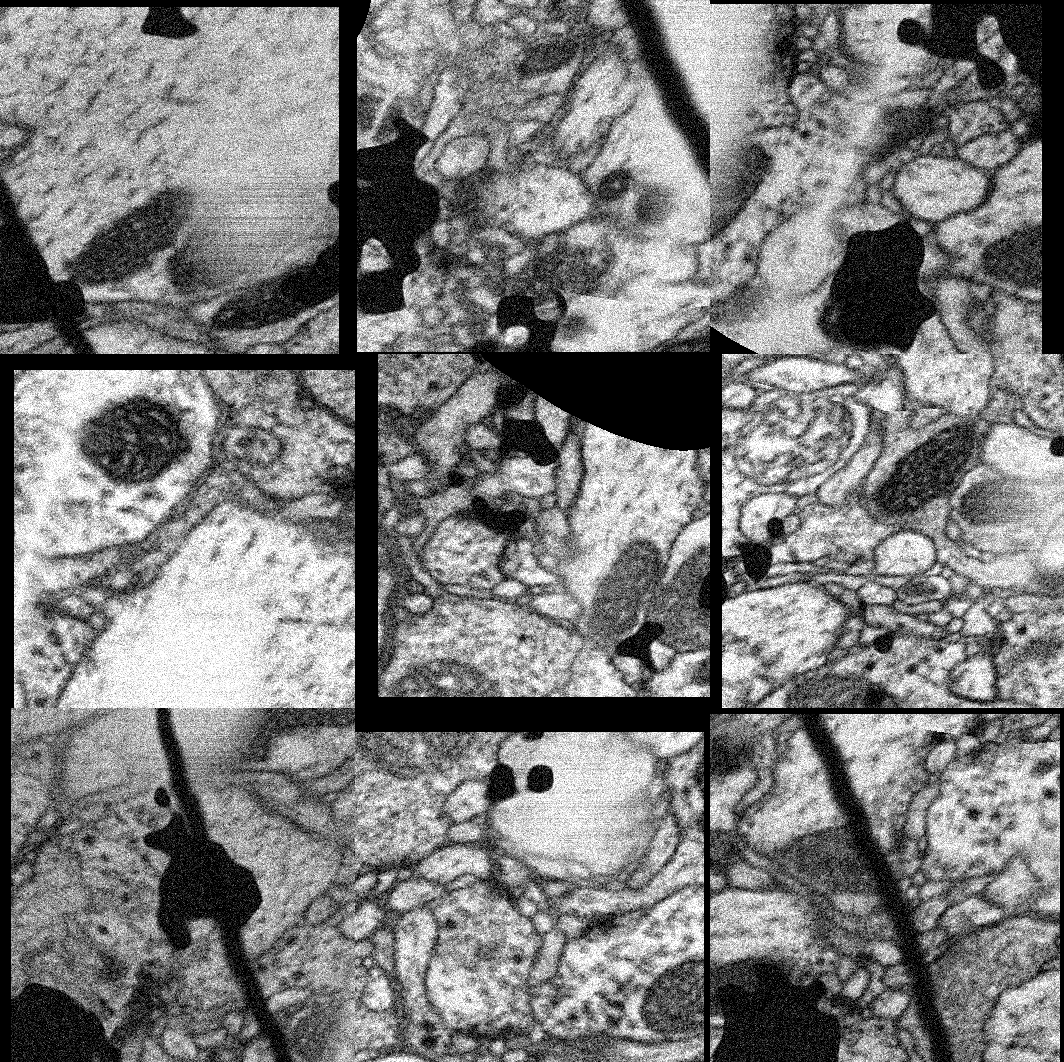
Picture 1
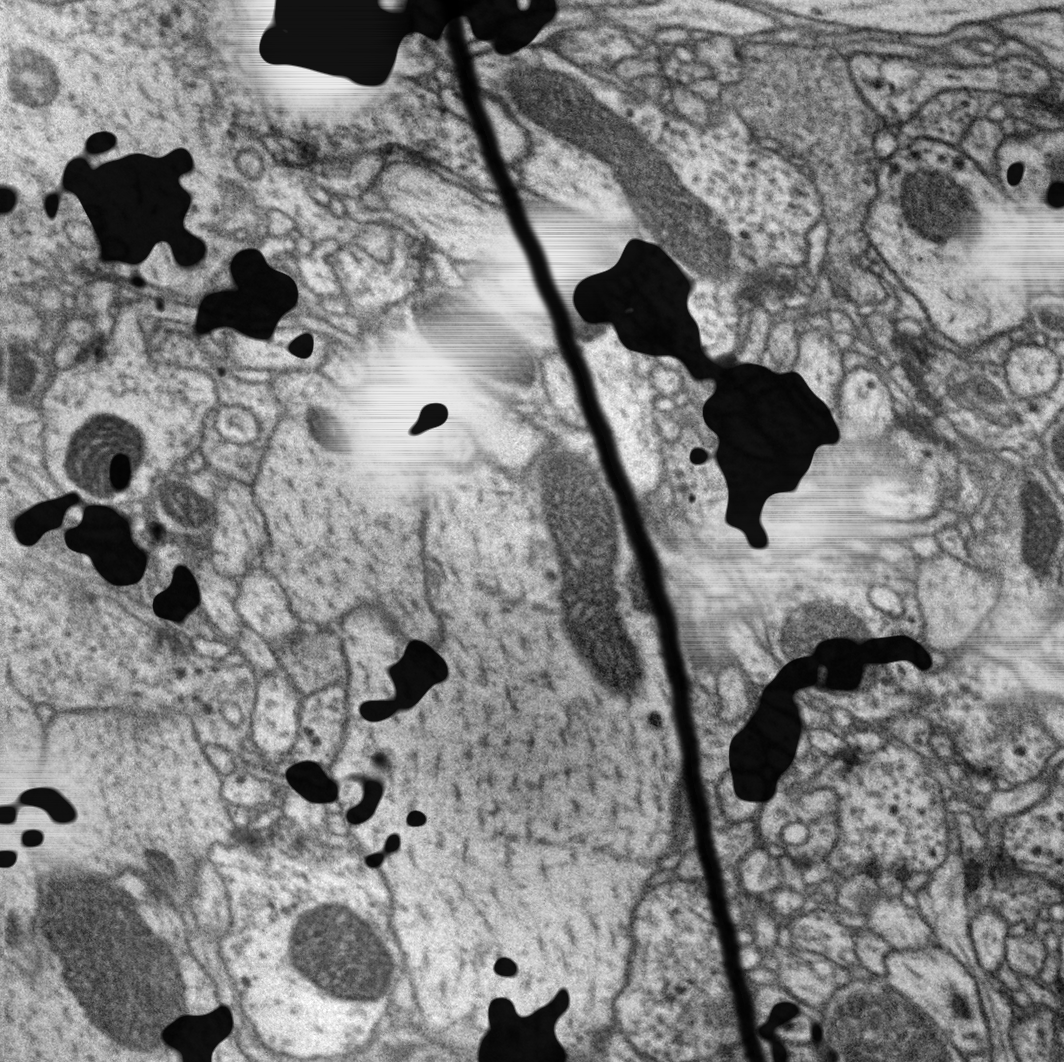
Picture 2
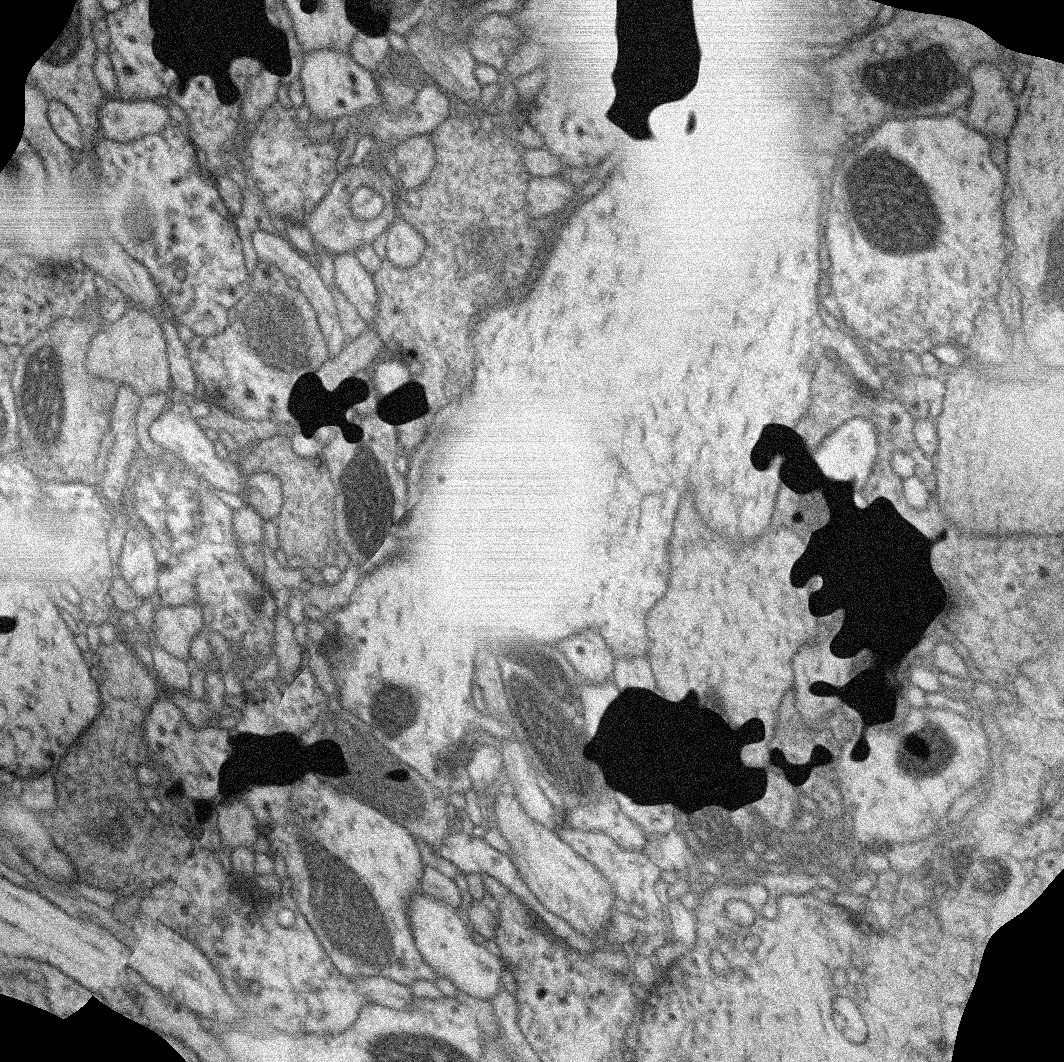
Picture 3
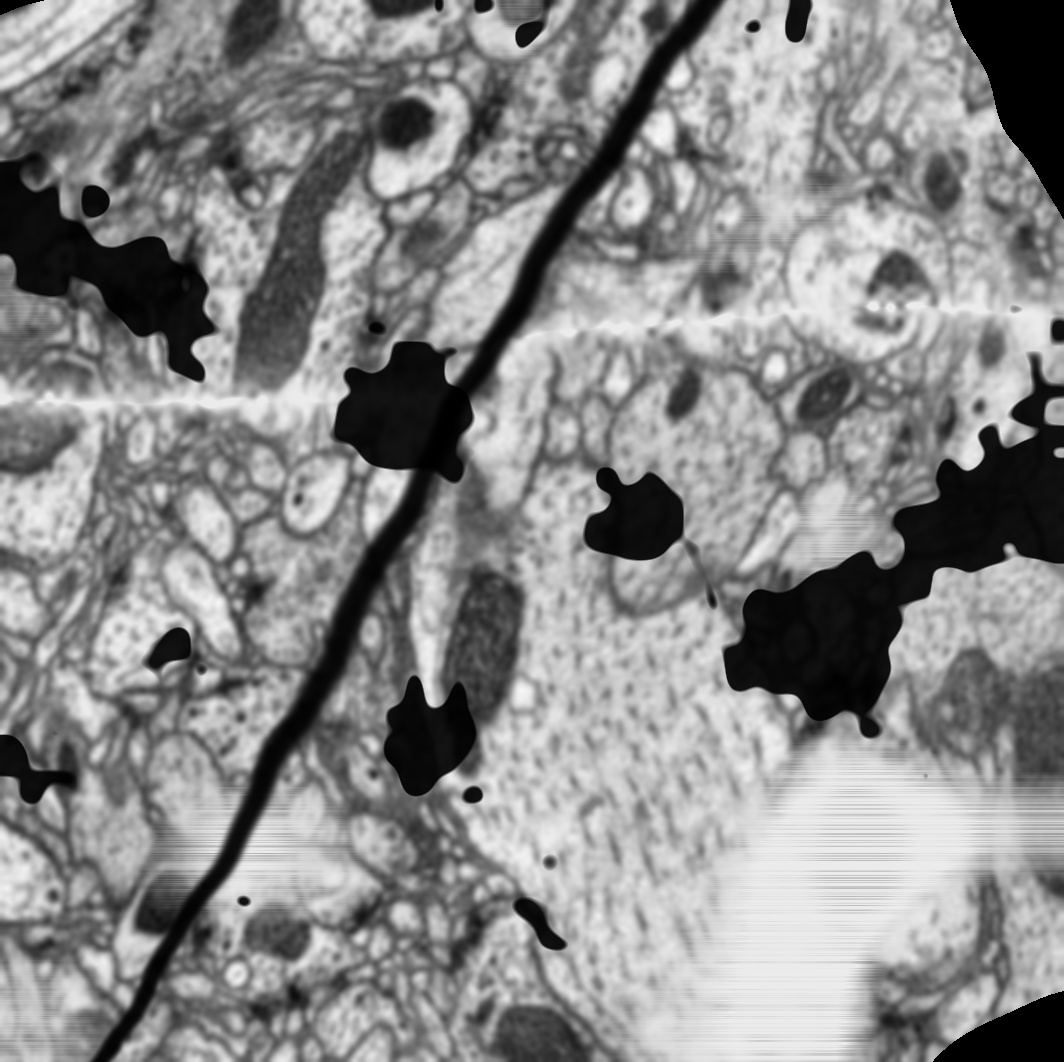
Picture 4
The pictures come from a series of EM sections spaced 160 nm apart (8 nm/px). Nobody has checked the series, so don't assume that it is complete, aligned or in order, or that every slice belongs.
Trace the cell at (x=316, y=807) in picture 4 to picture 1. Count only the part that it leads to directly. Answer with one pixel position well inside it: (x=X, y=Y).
(x=443, y=865)

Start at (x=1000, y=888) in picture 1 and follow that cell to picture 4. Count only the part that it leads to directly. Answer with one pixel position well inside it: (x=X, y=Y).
(x=209, y=523)

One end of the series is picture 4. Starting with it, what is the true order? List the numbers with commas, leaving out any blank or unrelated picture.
4, 2, 3, 1

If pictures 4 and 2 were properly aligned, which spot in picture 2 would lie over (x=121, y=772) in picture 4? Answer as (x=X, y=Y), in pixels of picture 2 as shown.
(x=998, y=588)

